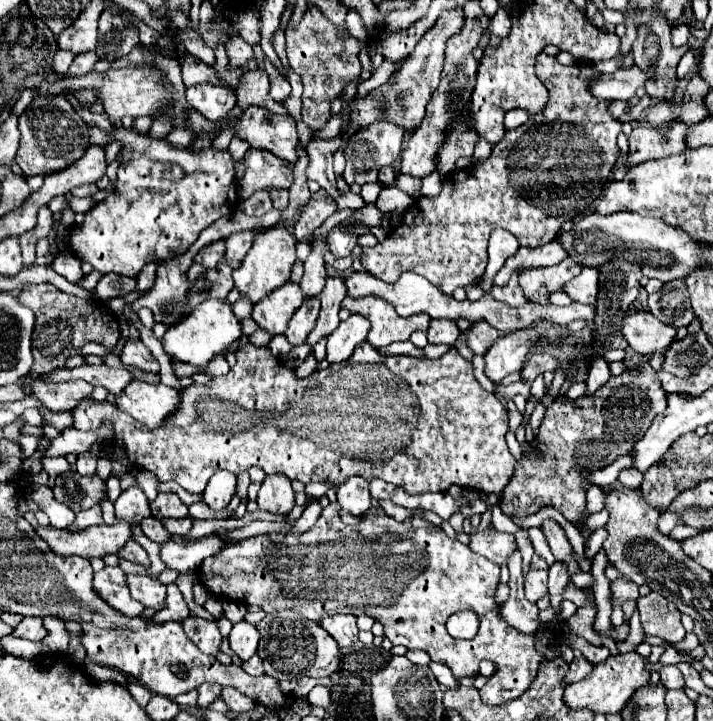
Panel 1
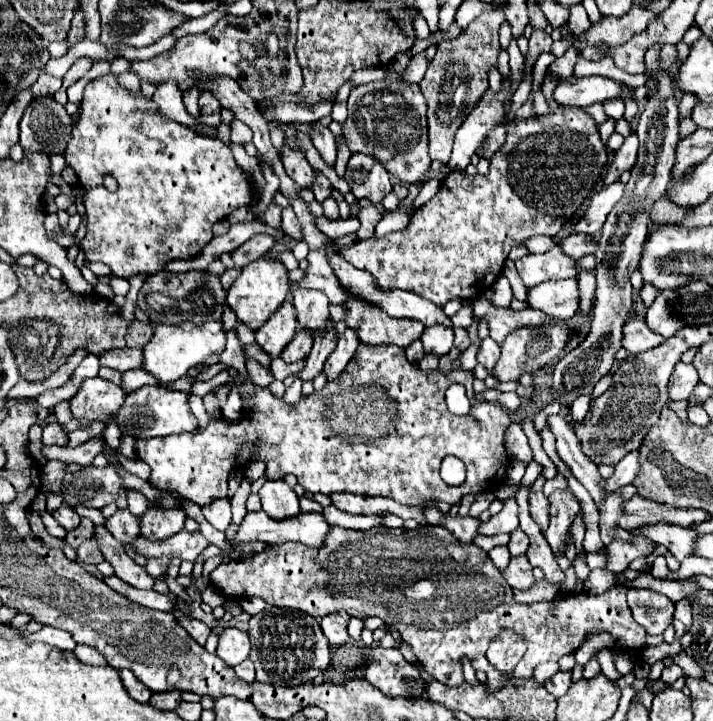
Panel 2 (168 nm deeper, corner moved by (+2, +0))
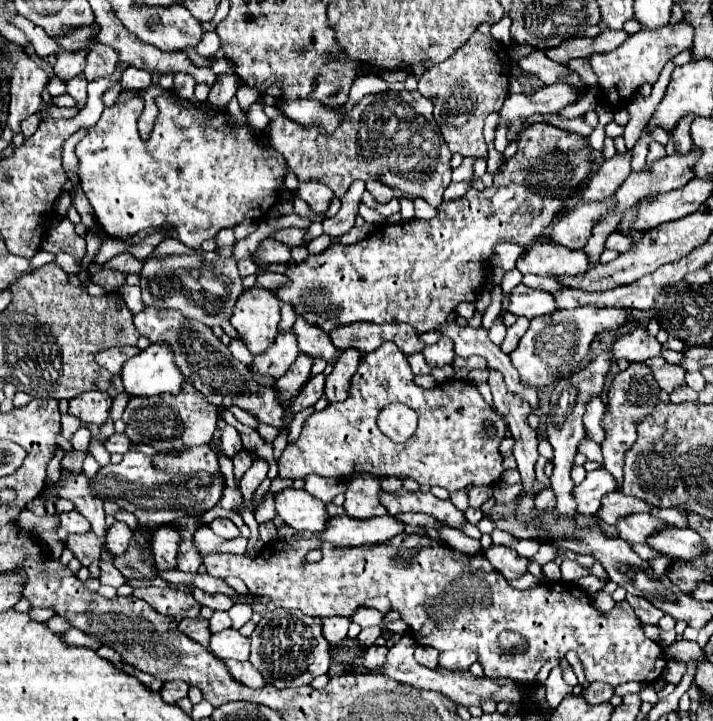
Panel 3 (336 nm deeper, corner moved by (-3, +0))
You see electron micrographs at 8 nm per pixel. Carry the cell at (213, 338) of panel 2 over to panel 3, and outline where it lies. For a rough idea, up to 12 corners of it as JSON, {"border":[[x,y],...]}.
{"border":[[163,344],[129,358],[119,376],[129,398],[183,384]]}

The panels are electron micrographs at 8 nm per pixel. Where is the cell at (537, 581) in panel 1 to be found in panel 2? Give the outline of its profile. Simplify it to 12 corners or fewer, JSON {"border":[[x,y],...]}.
{"border":[[526,556],[512,558],[504,572],[512,588],[528,590],[536,584]]}

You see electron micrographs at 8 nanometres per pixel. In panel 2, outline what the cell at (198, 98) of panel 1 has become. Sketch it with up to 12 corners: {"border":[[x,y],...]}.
{"border":[[210,90],[200,92],[200,114],[218,114],[220,102]]}

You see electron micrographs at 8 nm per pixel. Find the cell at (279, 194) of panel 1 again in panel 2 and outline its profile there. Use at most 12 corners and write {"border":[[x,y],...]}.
{"border":[[292,206],[282,210],[282,230],[294,240],[300,238]]}

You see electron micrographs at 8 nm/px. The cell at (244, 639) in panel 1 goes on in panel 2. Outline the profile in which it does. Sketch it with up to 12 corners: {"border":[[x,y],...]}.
{"border":[[226,628],[216,654],[238,666],[250,654],[250,638],[238,628]]}

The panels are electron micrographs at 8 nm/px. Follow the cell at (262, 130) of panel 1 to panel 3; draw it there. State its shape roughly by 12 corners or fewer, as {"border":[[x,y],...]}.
{"border":[[301,182],[297,196],[325,214],[333,192],[319,182]]}

